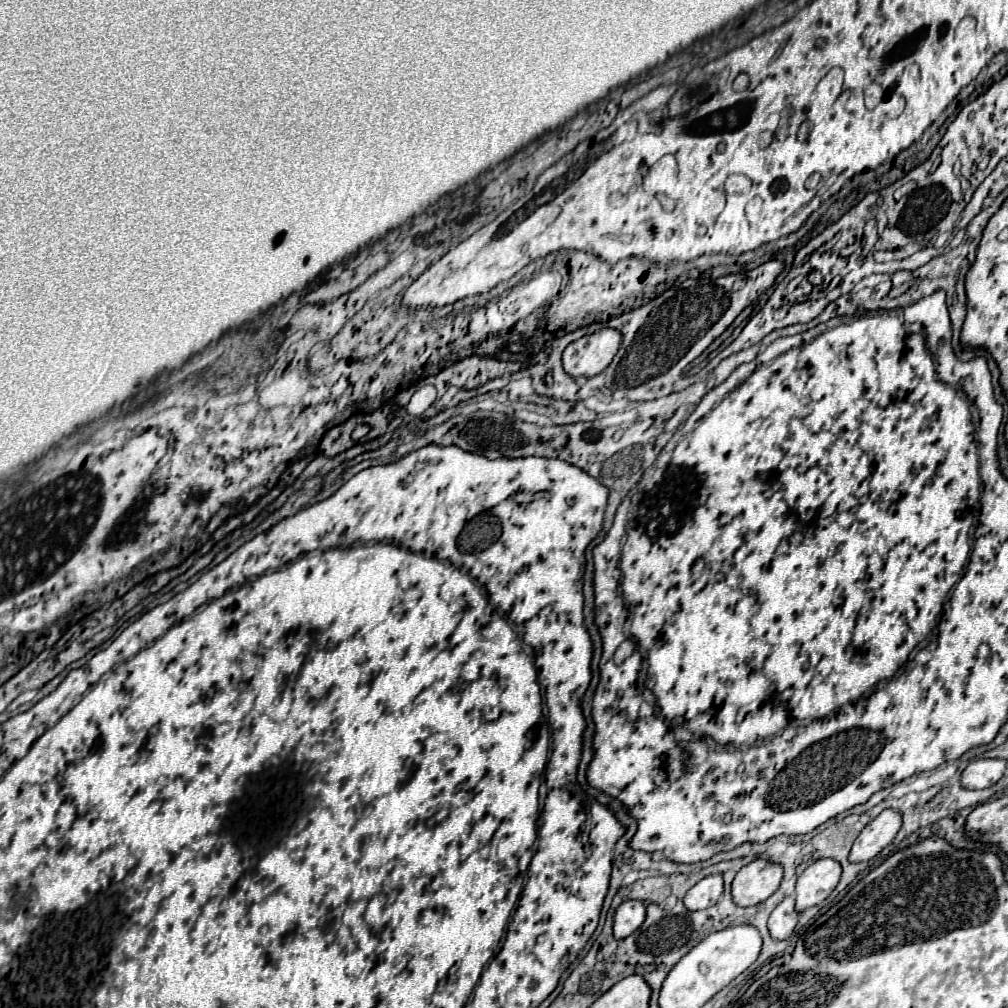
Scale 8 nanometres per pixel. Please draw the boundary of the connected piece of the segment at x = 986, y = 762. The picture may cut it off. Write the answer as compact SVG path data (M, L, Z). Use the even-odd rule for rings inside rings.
M979 758L971 762L963 776L961 776L961 786L967 790L983 790L999 782L999 778L1005 772L1005 760L993 760L993 758Z

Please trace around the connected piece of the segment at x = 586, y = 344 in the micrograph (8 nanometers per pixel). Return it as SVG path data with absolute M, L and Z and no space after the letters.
M603 328L591 336L571 342L563 352L563 368L571 378L593 378L611 364L619 350L621 336L613 328Z

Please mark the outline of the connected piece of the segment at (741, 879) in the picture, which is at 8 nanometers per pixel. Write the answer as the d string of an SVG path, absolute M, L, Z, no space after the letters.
M757 858L737 872L731 884L733 902L743 908L755 906L767 900L779 888L781 880L783 880L783 868L779 864Z

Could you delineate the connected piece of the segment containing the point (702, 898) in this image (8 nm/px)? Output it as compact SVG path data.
M711 874L703 880L699 880L683 898L685 908L695 912L695 910L705 910L711 908L719 896L723 894L723 876L721 874Z

